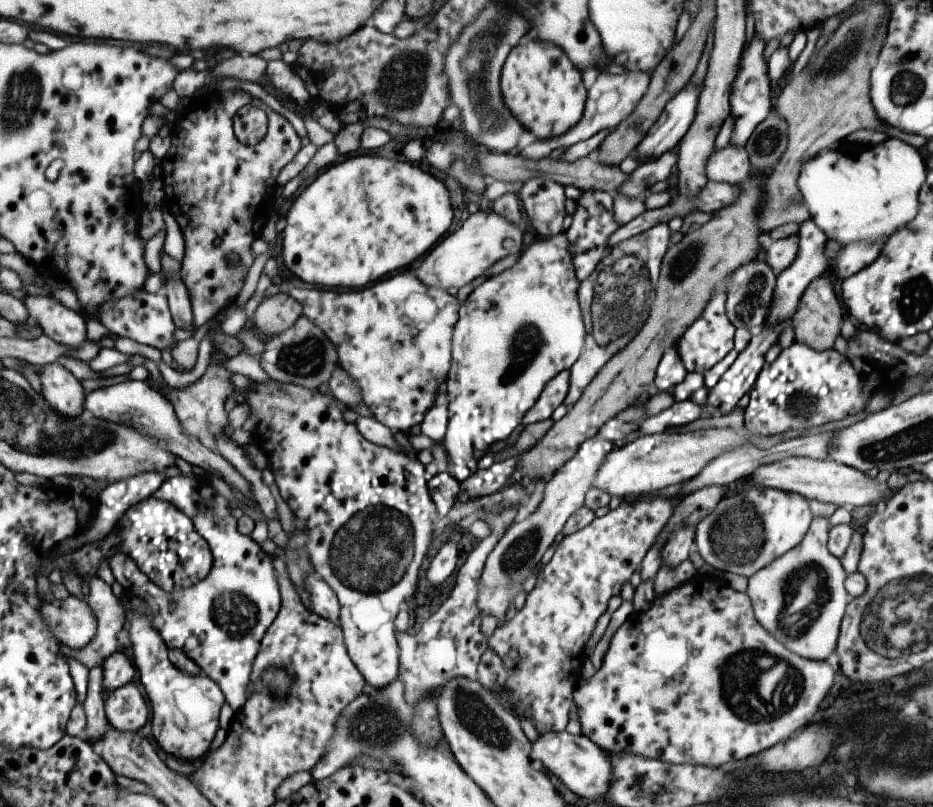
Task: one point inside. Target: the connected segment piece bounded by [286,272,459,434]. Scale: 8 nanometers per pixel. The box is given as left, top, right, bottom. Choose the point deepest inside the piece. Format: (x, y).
(397, 367)

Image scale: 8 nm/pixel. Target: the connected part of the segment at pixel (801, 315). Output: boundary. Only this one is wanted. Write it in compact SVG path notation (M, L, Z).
M826 274L811 280L799 299L795 314L790 319L795 334L794 341L805 344L816 352L832 349L836 337L840 334L841 308L830 279L831 277Z

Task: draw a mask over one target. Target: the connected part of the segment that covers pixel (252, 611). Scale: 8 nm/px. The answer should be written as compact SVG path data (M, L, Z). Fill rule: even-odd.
M183 474L163 480L159 488L153 495L156 499L170 502L189 517L193 525L193 530L207 542L211 553L211 566L209 572L195 582L189 588L177 590L177 604L175 604L175 592L163 590L160 586L151 582L143 574L129 556L115 549L109 558L108 566L116 585L122 588L122 598L135 596L143 604L147 604L147 614L151 616L151 624L159 632L163 644L167 650L181 650L195 666L198 666L203 675L217 683L224 696L225 702L229 704L231 710L235 711L238 706L247 700L249 695L251 668L253 668L253 658L259 648L259 640L263 636L267 627L273 622L279 607L281 597L275 572L269 564L269 556L255 543L251 537L237 532L236 519L230 514L227 507L227 500L217 494L207 476L183 476Z

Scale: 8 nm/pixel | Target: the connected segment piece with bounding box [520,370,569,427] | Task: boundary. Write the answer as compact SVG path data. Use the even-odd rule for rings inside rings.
M568 370L558 372L541 390L541 394L535 400L535 404L525 412L521 418L521 424L528 426L529 424L538 423L547 420L553 410L562 404L568 391Z

